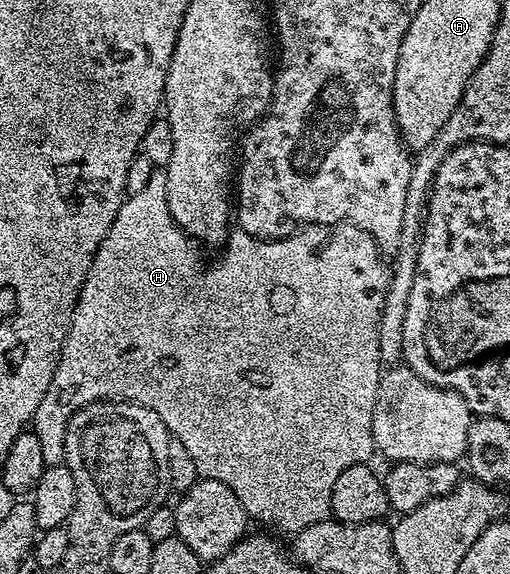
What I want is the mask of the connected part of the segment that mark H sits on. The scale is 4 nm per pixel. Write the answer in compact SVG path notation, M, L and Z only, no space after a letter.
M157 169L141 192L128 196L121 204L107 237L103 237L91 261L91 269L87 269L87 277L81 286L67 337L61 346L61 356L57 359L53 380L39 409L35 409L33 414L32 434L37 446L41 448L46 464L61 465L65 461L65 430L69 418L79 408L102 401L144 403L147 409L159 413L170 436L183 443L196 465L198 476L222 481L231 488L244 505L246 514L254 520L261 519L289 531L288 534L296 534L305 527L305 514L309 510L317 511L330 502L333 485L341 473L356 463L368 464L369 454L374 454L373 410L383 370L377 326L381 320L382 283L387 275L386 264L385 267L381 264L382 256L378 245L365 231L358 231L352 225L310 225L288 237L272 241L253 239L244 233L234 234L226 240L223 249L225 253L217 261L207 265L196 251L198 248L194 240L171 217L166 195L164 170Z

